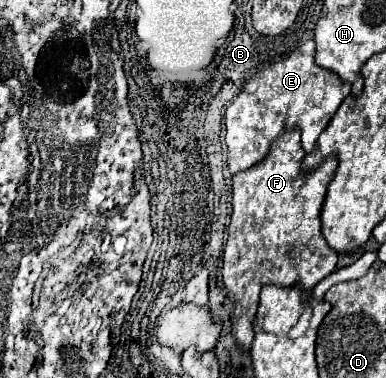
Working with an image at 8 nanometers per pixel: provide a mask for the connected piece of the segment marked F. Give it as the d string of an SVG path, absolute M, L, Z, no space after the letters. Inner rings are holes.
M292 129L272 141L272 149L264 161L244 173L232 175L234 211L222 257L222 281L234 303L232 335L246 351L254 339L254 319L264 285L300 285L310 291L330 275L338 263L338 253L328 247L320 233L320 209L328 181L332 181L332 173L336 173L336 157L326 157L316 169L304 171L304 155L300 129Z

